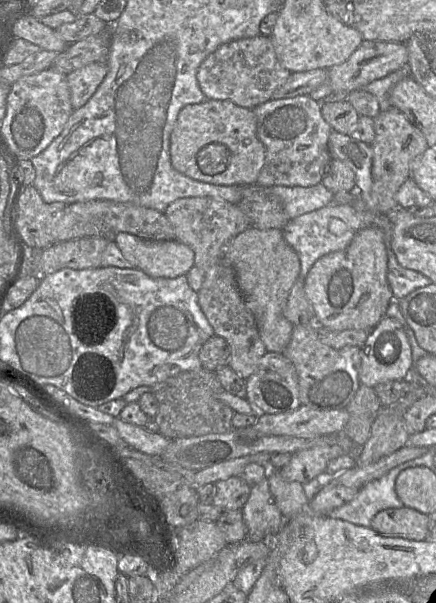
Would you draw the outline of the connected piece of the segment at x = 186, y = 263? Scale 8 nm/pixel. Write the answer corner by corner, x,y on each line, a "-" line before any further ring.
127,232
114,236
123,255
147,275
175,278
186,275
194,265
194,251
174,240
146,240

